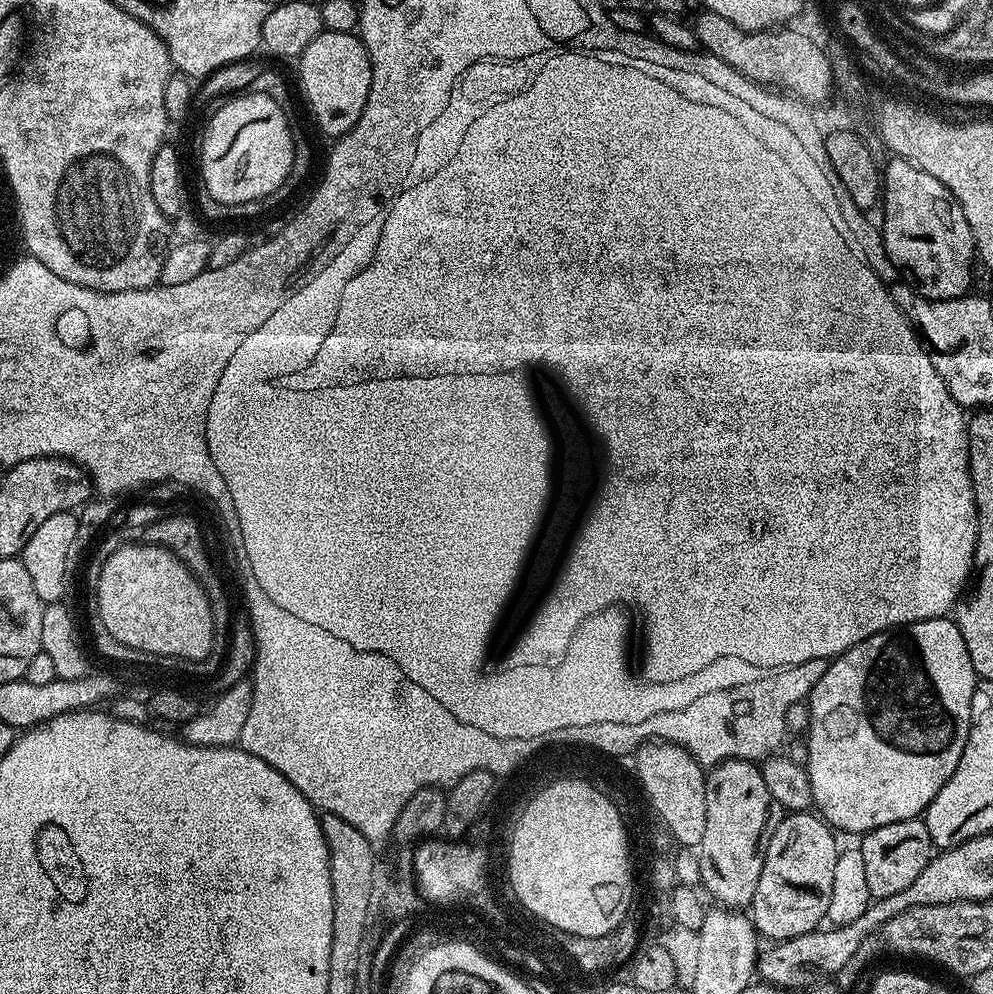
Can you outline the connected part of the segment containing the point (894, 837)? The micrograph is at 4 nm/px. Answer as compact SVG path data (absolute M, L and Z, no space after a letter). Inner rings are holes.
M920 818L878 826L878 830L863 833L859 840L858 847L866 869L866 886L870 886L873 900L890 898L890 894L906 890L906 886L910 886L910 882L914 882L914 878L926 870L934 855L930 830Z

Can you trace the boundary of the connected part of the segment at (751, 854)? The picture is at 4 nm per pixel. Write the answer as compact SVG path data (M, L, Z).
M724 760L715 765L706 776L706 834L698 849L701 864L701 885L709 897L717 900L717 905L729 910L744 910L758 890L758 877L762 874L762 862L766 862L766 850L770 838L780 825L782 812L772 800L766 786L763 771L751 760Z

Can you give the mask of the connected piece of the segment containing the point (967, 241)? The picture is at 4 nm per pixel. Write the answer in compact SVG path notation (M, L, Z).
M899 158L889 161L889 164L883 165L882 168L882 231L886 254L894 266L907 277L912 287L927 300L953 300L965 295L969 291L968 283L972 280L974 245L959 204L956 203L952 192L946 190L946 186L938 182L938 178L930 178L926 170L918 170L918 166Z

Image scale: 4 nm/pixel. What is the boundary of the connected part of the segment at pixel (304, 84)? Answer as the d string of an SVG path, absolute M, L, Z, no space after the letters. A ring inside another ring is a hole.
M322 30L306 46L298 58L300 64L300 88L304 91L304 100L316 119L316 124L331 138L339 138L362 118L362 110L370 94L372 81L372 63L364 42L359 35L350 32L329 32Z

